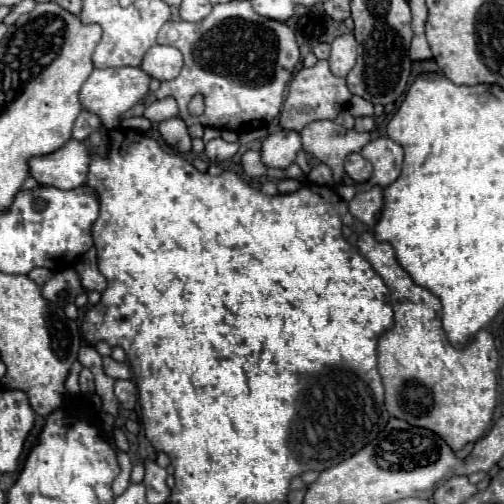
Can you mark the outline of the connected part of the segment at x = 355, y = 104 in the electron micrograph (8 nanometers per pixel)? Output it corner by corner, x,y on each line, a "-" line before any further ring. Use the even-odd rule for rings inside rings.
353,97
349,103
349,113
353,117
365,117
373,115
373,105
369,101
363,101
363,97

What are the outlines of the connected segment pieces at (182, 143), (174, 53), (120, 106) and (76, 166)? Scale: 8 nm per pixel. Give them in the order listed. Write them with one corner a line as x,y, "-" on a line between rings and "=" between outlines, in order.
173,117
173,119
159,123
159,133
161,133
163,141
169,147
173,147
175,151
187,153
191,149
191,137
187,133
187,125
179,117
=
153,45
141,63
141,69
157,81
171,81
181,73
183,55
179,49
169,45
=
117,67
117,69
93,69
89,79
83,83
79,91
79,101
85,111
95,113
107,129
117,129
121,123
121,115
131,109
147,91
149,77
139,67
=
71,139
55,153
31,159
29,167
31,175
41,185
51,185
57,189
77,189
85,185
91,161
93,155
89,145
85,141

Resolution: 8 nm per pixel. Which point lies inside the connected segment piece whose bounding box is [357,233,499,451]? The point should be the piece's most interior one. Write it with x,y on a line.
429,383

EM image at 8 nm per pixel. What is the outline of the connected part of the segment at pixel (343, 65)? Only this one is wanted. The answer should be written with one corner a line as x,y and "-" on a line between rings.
345,33
335,37
335,41
331,43
331,57
329,57
329,67
331,73
335,73
337,77
347,77
347,73
353,69
355,65
355,37
353,33

